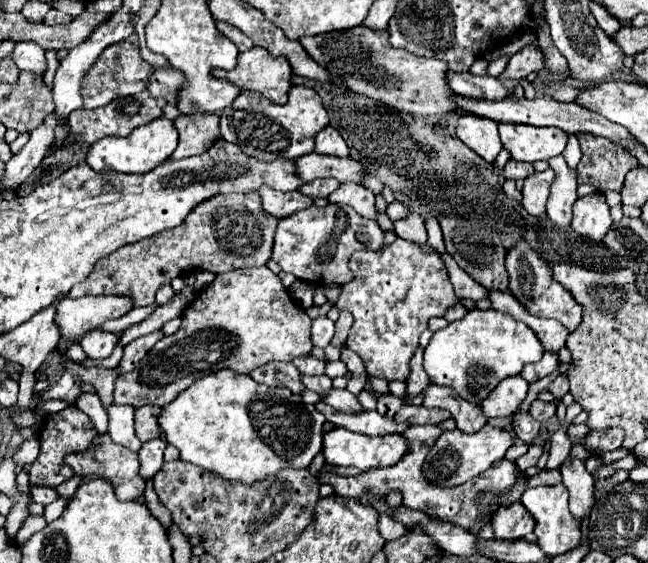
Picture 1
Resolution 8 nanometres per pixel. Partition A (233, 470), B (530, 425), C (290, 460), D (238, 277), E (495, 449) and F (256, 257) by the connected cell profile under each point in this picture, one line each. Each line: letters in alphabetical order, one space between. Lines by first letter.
A C
B
D
E
F

